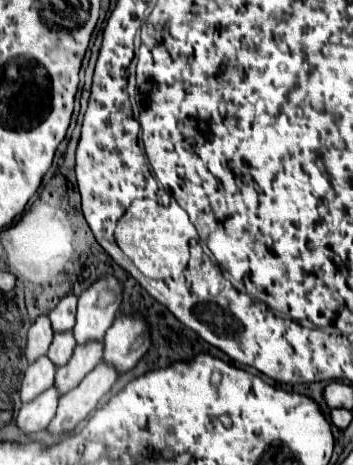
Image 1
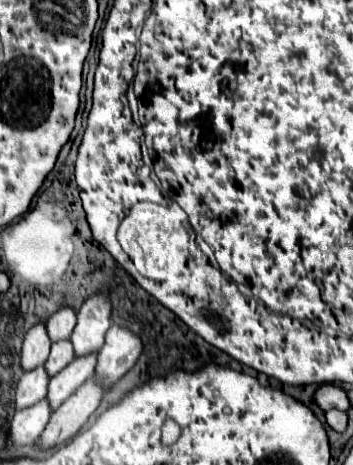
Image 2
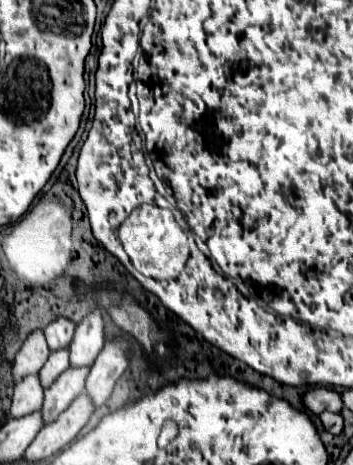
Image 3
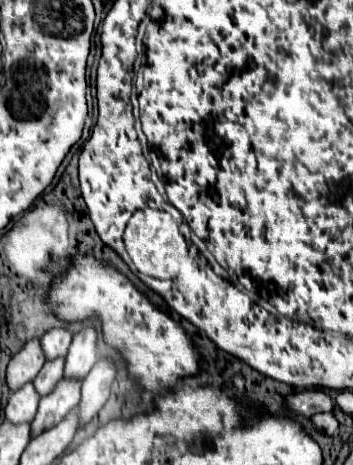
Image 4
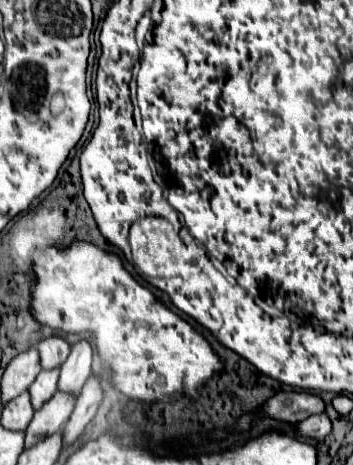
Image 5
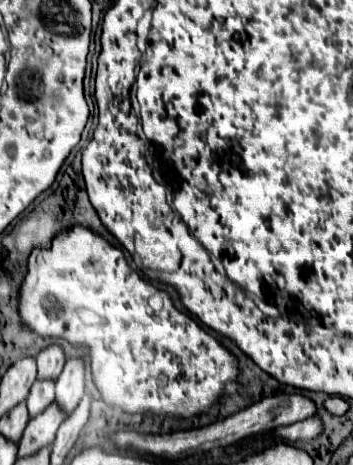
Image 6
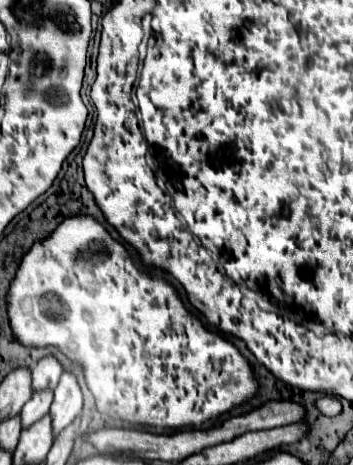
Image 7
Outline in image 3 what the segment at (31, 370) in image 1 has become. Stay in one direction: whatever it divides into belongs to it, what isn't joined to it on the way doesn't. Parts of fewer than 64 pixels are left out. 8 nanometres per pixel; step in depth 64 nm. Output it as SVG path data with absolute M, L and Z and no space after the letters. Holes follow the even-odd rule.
M30 374L16 382L14 386L14 398L12 398L12 416L24 416L28 412L40 410L44 402L44 388L40 384L38 374Z

